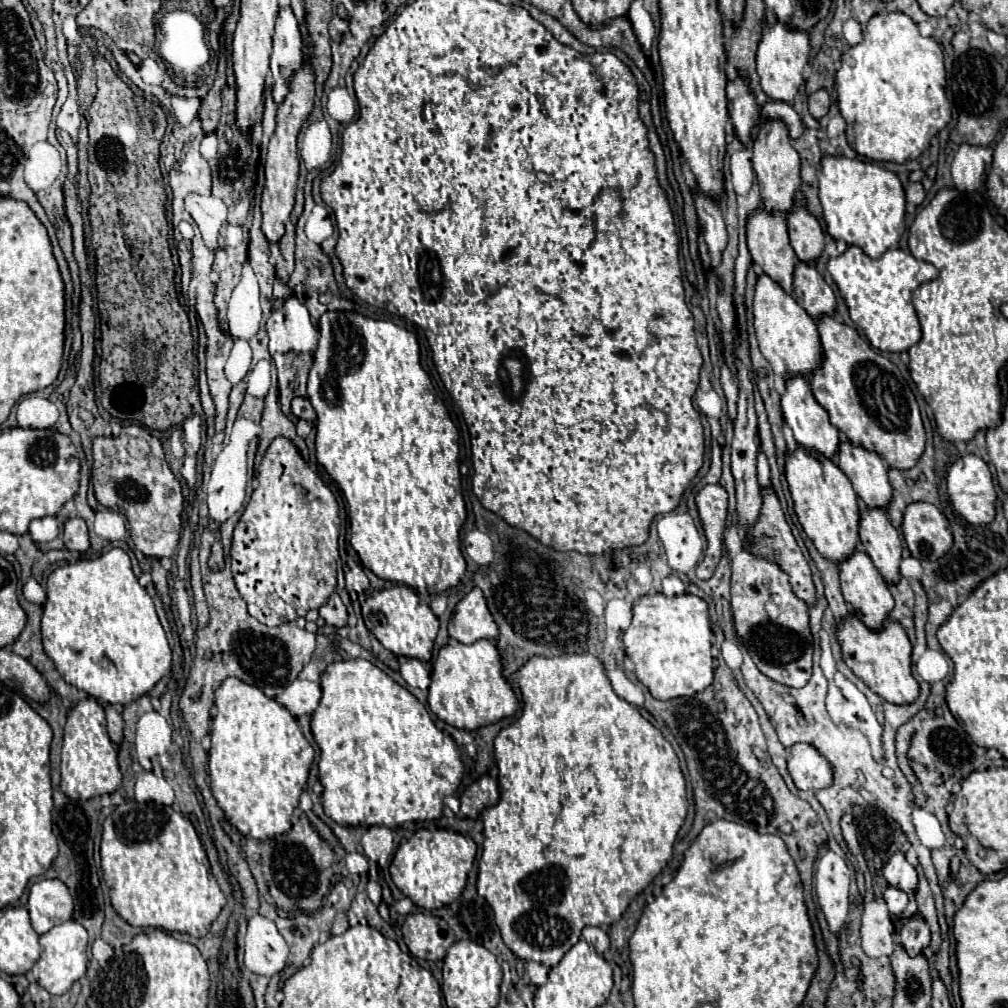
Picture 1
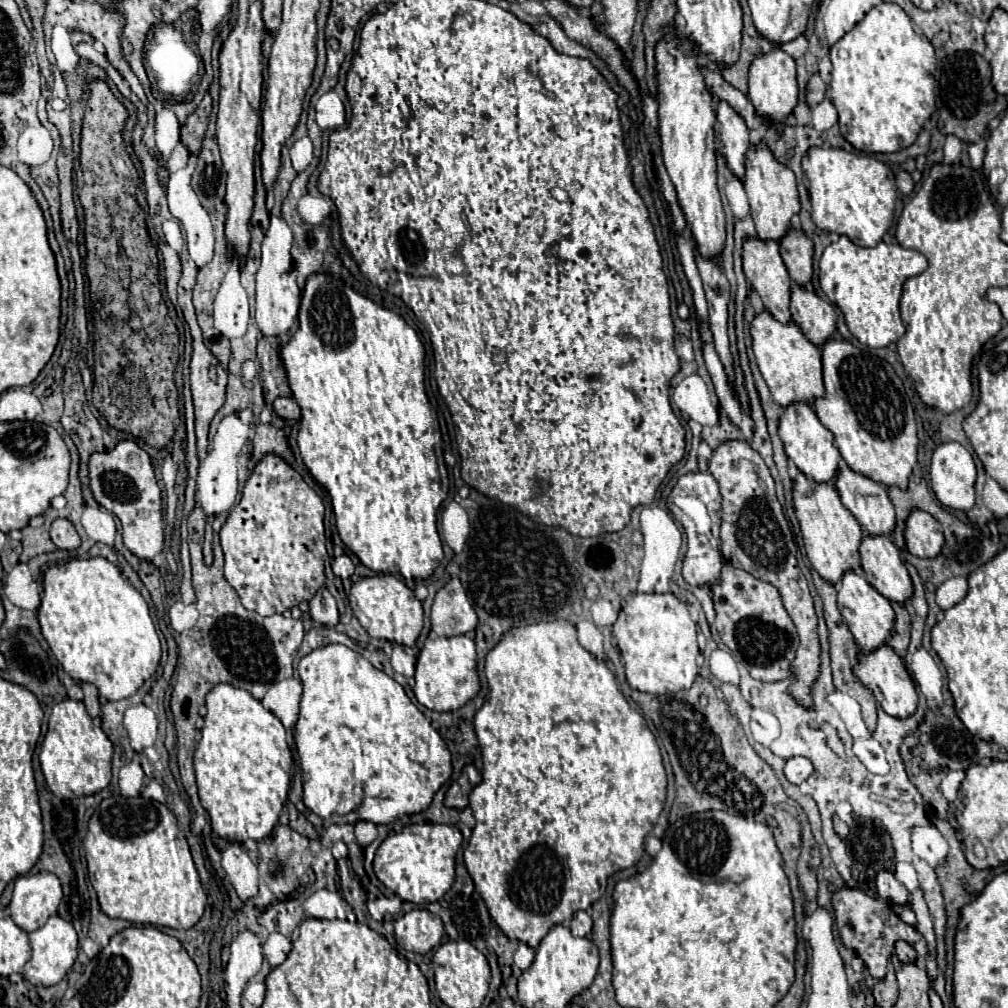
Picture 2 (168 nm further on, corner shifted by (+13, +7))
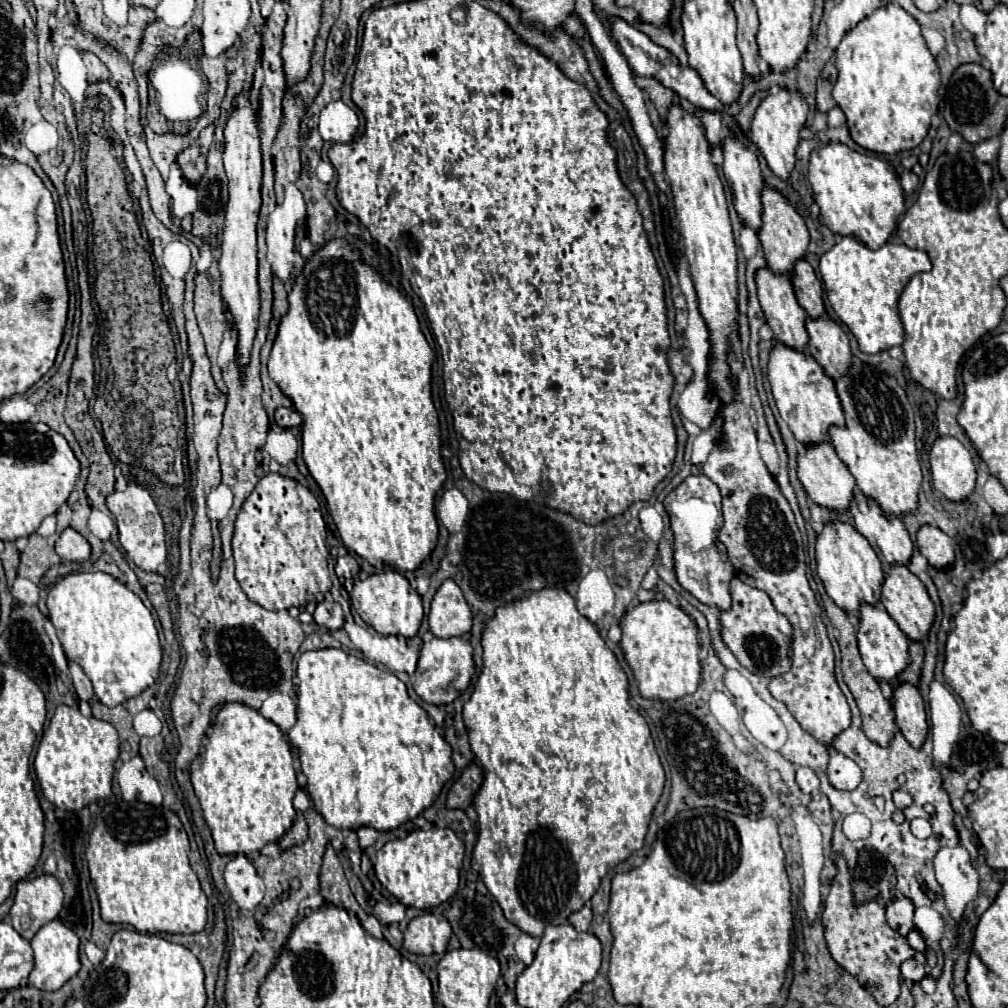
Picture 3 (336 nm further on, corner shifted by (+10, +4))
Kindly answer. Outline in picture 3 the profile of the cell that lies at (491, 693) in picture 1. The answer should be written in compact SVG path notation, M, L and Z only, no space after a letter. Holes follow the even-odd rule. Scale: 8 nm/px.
M432 638L430 642L424 642L418 668L414 672L414 692L428 704L442 706L452 704L468 686L474 676L474 660L472 660L472 646L466 638Z

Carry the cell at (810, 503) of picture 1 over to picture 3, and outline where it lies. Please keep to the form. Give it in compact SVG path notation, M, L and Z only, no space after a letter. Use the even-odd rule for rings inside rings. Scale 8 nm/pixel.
M826 522L816 536L816 572L828 592L828 596L846 612L858 616L860 602L876 604L880 600L880 586L884 582L882 564L872 550L870 542L846 522Z

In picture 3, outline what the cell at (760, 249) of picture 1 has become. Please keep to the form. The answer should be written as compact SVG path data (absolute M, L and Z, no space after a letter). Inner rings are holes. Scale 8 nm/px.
M760 268L760 270L756 270L754 280L756 280L756 288L758 288L760 306L764 310L768 326L776 334L776 340L794 348L794 350L804 350L804 346L808 342L808 334L806 334L806 328L804 328L806 310L798 304L788 274L774 274L770 268Z

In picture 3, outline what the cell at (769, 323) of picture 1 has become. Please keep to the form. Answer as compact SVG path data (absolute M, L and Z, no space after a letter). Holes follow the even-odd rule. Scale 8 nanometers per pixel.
M776 342L768 356L768 380L778 412L800 444L828 440L828 428L832 424L844 426L844 412L834 390L834 380L824 374L824 368L810 354Z

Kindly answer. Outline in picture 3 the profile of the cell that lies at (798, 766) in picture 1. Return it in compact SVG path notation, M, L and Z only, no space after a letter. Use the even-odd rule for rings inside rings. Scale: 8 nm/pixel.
M800 766L800 768L796 770L796 784L800 786L800 790L802 790L804 794L810 794L814 788L820 786L816 772L814 772L812 768L806 768L806 766Z

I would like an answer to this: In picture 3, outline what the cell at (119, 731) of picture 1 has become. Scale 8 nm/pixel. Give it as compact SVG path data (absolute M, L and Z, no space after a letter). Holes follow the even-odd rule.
M70 662L70 676L72 676L72 684L76 688L78 698L84 702L92 702L92 698L94 698L92 682L88 680L88 676L82 672L82 668L76 662Z

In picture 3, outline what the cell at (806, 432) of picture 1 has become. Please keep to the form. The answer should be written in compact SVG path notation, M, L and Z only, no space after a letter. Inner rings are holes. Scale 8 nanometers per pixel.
M818 442L816 446L804 446L804 452L798 454L798 478L810 500L830 510L846 510L854 496L856 480L852 478L848 466L838 458L830 442Z

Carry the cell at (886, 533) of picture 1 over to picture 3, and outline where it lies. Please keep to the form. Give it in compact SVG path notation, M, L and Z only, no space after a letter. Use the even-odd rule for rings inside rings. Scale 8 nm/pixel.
M888 566L886 574L884 574L884 584L882 584L882 594L880 594L880 602L886 608L886 612L898 622L900 630L910 638L910 640L922 640L928 630L930 624L934 620L934 604L924 588L924 584L906 568L906 566Z

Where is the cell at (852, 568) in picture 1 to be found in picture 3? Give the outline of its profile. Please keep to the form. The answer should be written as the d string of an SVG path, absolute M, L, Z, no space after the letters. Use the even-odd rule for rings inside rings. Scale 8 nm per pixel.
M866 602L860 604L856 638L858 638L862 660L874 678L892 682L902 672L902 668L910 662L908 660L908 636L900 630L896 620L884 608L876 608L874 604L866 604Z

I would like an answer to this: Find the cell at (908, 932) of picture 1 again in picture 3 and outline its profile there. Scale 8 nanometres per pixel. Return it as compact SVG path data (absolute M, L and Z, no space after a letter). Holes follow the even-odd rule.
M914 958L904 960L900 970L902 970L902 978L912 980L912 982L920 982L926 976L926 968L918 960L914 960Z

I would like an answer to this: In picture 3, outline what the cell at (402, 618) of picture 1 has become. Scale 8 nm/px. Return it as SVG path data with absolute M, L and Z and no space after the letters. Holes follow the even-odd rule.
M396 570L372 574L366 580L356 580L354 590L350 594L350 600L352 600L352 606L356 608L356 612L360 614L360 618L382 636L392 634L392 636L414 638L420 630L420 624L422 624L422 618L424 618L420 594Z

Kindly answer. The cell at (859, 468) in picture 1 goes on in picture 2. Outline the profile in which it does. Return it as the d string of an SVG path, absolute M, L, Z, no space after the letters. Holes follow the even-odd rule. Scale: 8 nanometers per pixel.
M841 463L835 487L839 491L841 503L859 521L861 529L869 535L891 535L895 531L895 509L887 497L885 487L869 483L863 475L849 471Z

